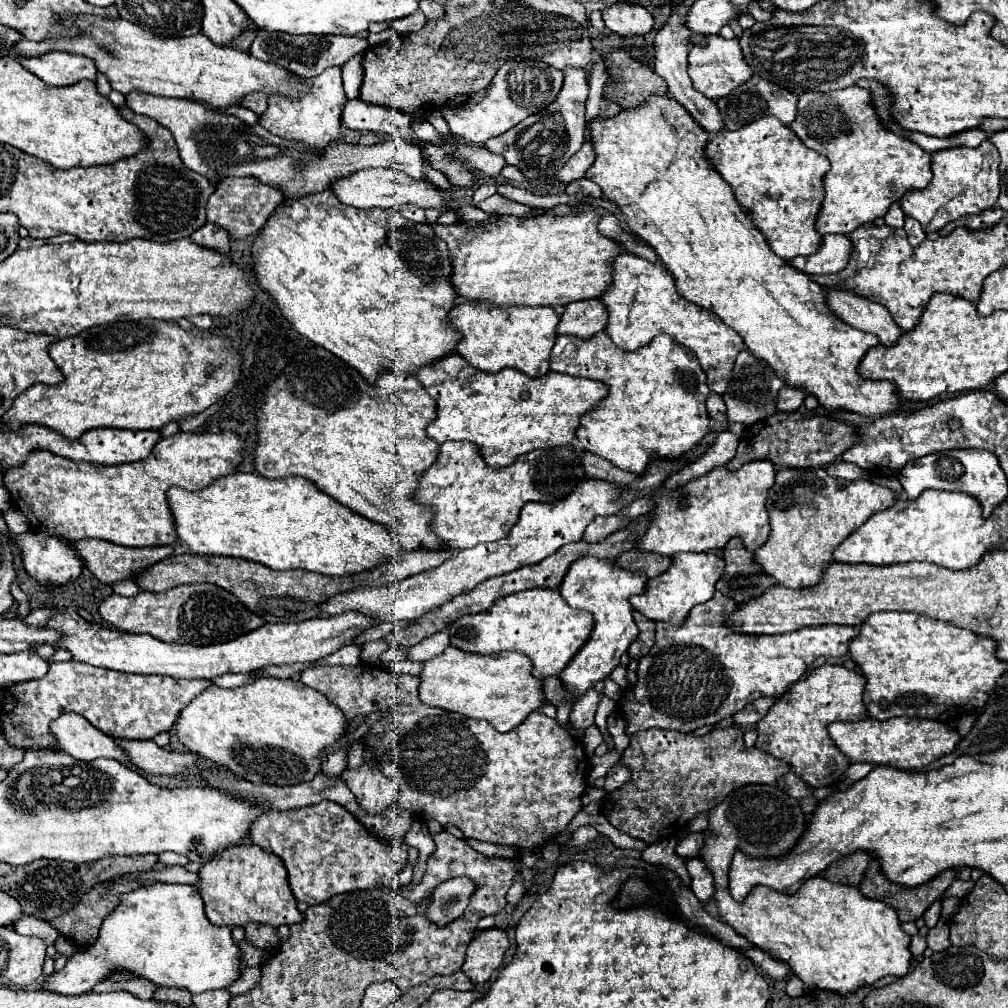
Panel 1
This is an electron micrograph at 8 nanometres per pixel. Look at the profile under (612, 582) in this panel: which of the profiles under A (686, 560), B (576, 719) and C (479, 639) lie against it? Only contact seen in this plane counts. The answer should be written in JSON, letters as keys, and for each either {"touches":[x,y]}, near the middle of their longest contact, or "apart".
{"A":{"touches":[636,593]},"B":{"touches":[583,695]},"C":{"touches":[590,630]}}

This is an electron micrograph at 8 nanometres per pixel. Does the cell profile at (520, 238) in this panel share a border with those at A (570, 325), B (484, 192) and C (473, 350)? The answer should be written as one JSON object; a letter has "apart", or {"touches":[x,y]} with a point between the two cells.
{"A":{"touches":[581,300]},"B":"apart","C":{"touches":[503,307]}}

